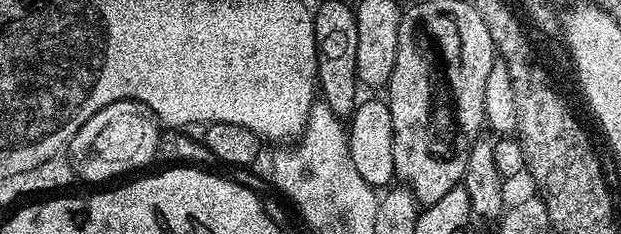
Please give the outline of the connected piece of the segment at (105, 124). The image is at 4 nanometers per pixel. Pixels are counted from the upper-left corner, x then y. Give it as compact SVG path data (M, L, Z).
M118 100L105 106L97 114L89 118L84 126L71 139L69 146L73 149L73 157L68 167L77 169L87 176L87 184L103 184L103 176L109 181L117 176L147 165L158 155L160 125L150 110L137 100Z

